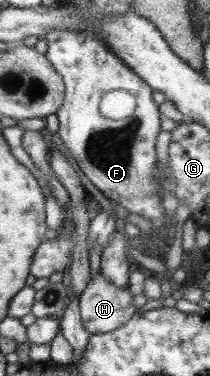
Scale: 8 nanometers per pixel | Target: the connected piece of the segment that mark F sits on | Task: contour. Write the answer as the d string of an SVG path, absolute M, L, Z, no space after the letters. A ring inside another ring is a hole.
M51 30L45 38L49 48L45 57L61 75L66 88L63 105L56 112L63 146L75 158L87 180L91 180L115 206L123 206L130 213L147 218L161 231L166 230L167 221L157 221L164 215L155 151L162 114L151 96L153 89L111 52L111 46L97 34L87 30ZM115 89L126 90L136 98L133 114L121 120L105 118L99 112L103 95Z

